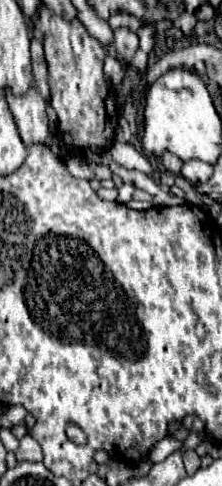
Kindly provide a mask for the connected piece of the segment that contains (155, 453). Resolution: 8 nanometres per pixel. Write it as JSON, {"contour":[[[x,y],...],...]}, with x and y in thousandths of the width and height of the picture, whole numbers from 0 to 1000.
{"contour":[[[784,899],[730,903],[730,907],[685,924],[685,932],[676,932],[676,949],[685,949],[685,953],[712,953],[712,949],[748,944],[757,936],[775,936],[775,932],[811,928],[811,924],[820,924],[820,916],[829,916],[829,912],[820,912],[811,903],[784,903]]]}

